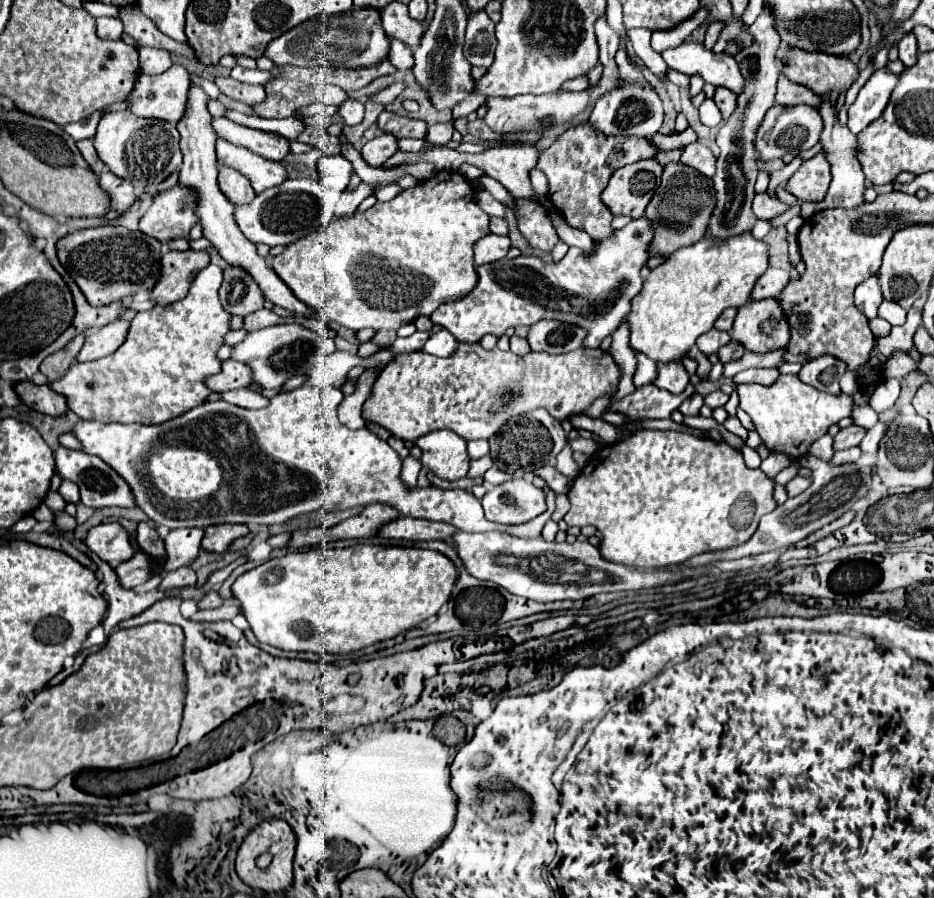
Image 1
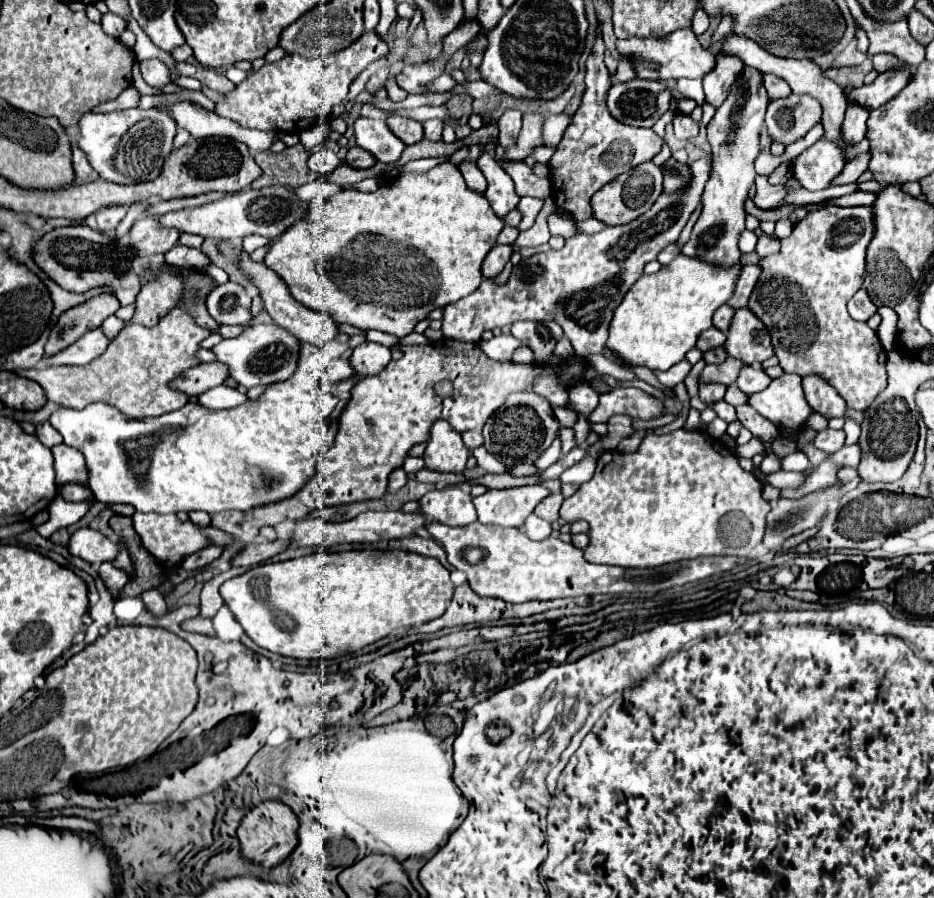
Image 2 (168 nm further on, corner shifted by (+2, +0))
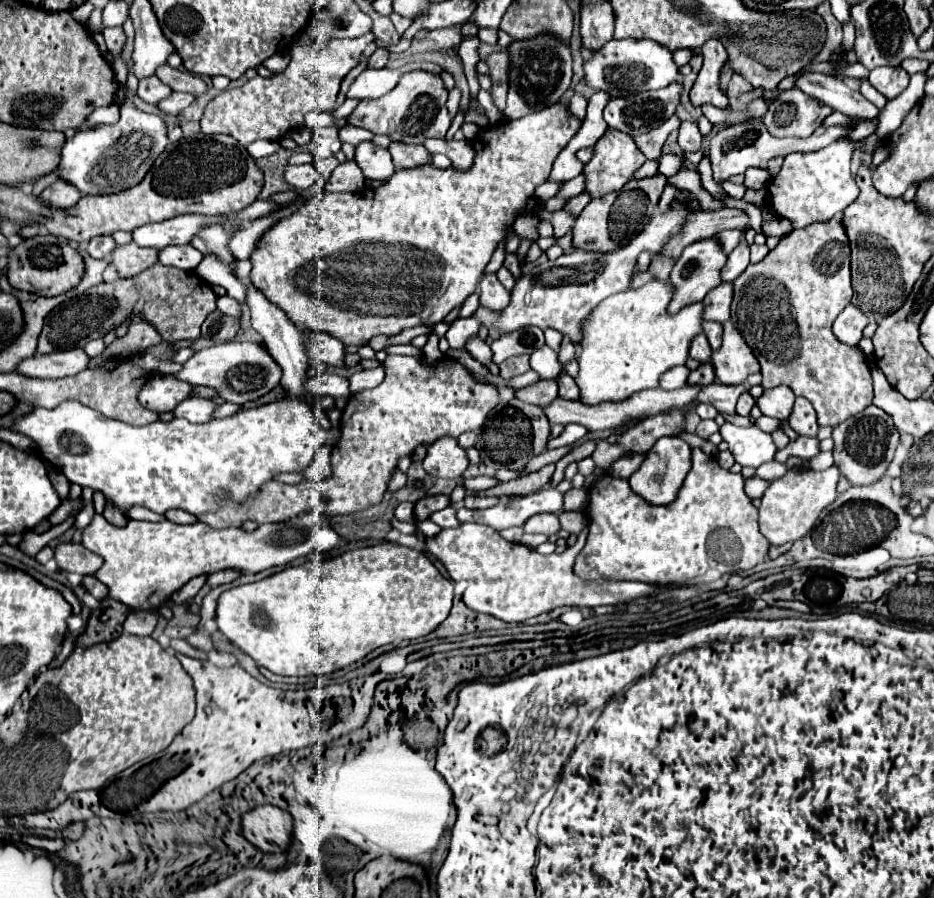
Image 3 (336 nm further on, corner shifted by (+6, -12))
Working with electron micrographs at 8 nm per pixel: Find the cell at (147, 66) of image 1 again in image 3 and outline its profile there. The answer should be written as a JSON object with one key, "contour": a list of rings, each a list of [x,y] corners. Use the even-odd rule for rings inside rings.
{"contour":[[[155,75],[141,79],[141,81],[139,81],[139,89],[137,89],[137,95],[139,95],[145,103],[149,103],[149,105],[157,105],[159,101],[167,99],[171,93],[173,93],[171,87],[165,85],[165,83],[161,83]]]}

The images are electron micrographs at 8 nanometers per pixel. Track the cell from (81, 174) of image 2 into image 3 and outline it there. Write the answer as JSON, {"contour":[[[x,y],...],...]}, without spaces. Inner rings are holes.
{"contour":[[[55,181],[51,183],[41,195],[39,199],[47,205],[47,207],[53,207],[53,209],[69,209],[73,207],[83,195],[69,183],[63,183],[63,181]]]}

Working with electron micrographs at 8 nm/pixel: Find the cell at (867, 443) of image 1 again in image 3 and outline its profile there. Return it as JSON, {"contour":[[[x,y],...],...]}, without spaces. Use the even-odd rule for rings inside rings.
{"contour":[[[829,467],[825,471],[813,471],[813,469],[789,469],[781,479],[771,481],[767,491],[761,497],[759,507],[759,531],[767,537],[771,545],[783,545],[783,543],[795,543],[797,539],[803,539],[817,523],[821,511],[833,503],[837,497],[835,485],[839,479],[839,469]]]}

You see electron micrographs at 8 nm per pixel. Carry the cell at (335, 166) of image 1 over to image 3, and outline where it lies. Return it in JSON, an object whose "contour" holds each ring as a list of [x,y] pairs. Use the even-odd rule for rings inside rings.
{"contour":[[[313,163],[305,165],[287,165],[285,167],[285,181],[293,189],[309,189],[319,179],[319,173]]]}

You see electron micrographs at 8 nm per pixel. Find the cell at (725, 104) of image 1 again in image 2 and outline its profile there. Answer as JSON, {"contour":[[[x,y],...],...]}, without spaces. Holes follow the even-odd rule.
{"contour":[[[717,55],[715,69],[703,77],[703,89],[705,89],[705,101],[713,105],[715,109],[725,101],[731,83],[741,73],[743,63],[737,57],[729,55]]]}

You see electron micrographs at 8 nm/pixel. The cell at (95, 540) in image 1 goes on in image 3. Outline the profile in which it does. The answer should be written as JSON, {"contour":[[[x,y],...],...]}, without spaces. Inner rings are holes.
{"contour":[[[59,543],[55,547],[55,561],[61,571],[71,571],[79,575],[93,575],[103,559],[95,553],[89,553],[81,543]]]}

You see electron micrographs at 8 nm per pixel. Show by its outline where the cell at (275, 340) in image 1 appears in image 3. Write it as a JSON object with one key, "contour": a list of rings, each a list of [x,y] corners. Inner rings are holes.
{"contour":[[[229,341],[193,353],[183,363],[181,371],[175,373],[175,377],[189,385],[205,385],[215,389],[217,395],[227,403],[245,405],[249,401],[257,401],[259,397],[267,395],[281,381],[281,367],[273,361],[267,349],[259,347],[257,343]]]}

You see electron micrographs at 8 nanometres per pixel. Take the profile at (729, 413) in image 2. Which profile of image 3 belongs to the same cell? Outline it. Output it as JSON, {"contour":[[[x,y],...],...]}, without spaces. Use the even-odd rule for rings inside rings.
{"contour":[[[725,423],[719,433],[723,435],[723,441],[729,445],[729,451],[733,453],[735,461],[743,467],[759,467],[775,457],[775,443],[769,433],[761,431],[759,427],[735,427],[731,423]]]}

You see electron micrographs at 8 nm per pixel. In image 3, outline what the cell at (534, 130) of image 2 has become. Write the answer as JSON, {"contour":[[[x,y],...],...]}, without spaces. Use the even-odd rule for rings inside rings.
{"contour":[[[555,103],[515,121],[483,127],[471,141],[475,159],[467,171],[423,165],[395,171],[377,189],[359,193],[323,191],[259,237],[249,257],[253,265],[249,279],[273,305],[285,311],[295,327],[331,335],[345,345],[361,347],[379,333],[397,335],[415,325],[435,325],[475,291],[485,265],[515,219],[537,209],[535,187],[549,179],[555,157],[579,127],[581,119],[565,103]]]}

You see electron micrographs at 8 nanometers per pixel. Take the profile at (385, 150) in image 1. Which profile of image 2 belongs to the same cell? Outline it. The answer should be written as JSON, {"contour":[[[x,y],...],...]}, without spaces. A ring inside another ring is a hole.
{"contour":[[[353,147],[347,153],[347,165],[353,165],[355,169],[369,169],[375,163],[377,161],[373,159],[373,155],[369,155],[369,151],[365,151],[363,147]]]}

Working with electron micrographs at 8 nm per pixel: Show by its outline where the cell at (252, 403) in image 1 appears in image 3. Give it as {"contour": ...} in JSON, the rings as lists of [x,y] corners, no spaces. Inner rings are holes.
{"contour":[[[187,397],[173,409],[173,417],[181,417],[191,423],[207,423],[207,421],[211,421],[211,415],[215,409],[217,409],[217,405],[211,399]]]}

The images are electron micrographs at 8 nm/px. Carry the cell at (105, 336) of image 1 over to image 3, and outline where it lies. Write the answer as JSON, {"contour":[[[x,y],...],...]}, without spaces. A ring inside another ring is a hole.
{"contour":[[[71,349],[71,351],[53,351],[49,355],[35,353],[29,359],[23,359],[17,365],[19,375],[27,377],[41,377],[41,379],[57,379],[57,377],[69,377],[77,375],[83,369],[87,369],[89,357],[83,349]]]}

